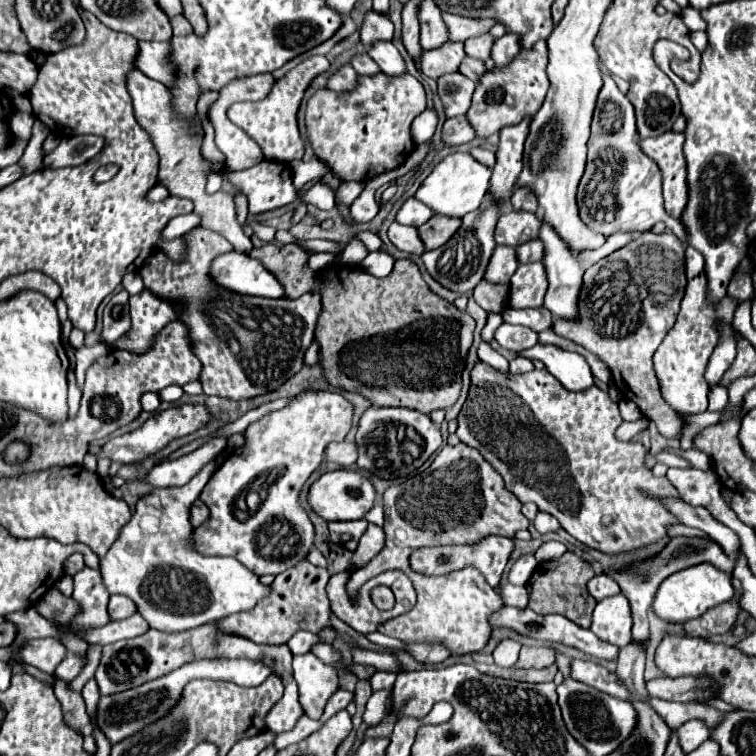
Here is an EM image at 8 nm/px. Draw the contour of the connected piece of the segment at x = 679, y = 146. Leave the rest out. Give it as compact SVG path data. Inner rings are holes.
M667 132L659 138L645 138L639 142L645 156L655 160L661 170L665 210L671 216L681 216L687 206L687 172L683 156L683 132Z

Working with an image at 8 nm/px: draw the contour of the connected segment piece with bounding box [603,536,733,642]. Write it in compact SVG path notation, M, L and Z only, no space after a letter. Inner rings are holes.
M673 536L669 538L669 542L665 544L665 548L643 560L643 562L637 562L637 564L631 564L627 568L621 568L621 570L605 570L603 574L611 576L619 588L621 588L621 594L627 596L629 604L631 604L631 616L633 616L633 640L635 642L647 642L649 638L649 622L647 622L647 610L655 598L655 592L661 584L661 580L665 580L667 576L679 572L679 570L685 570L685 568L691 568L695 564L703 564L703 562L709 562L713 564L715 568L723 570L723 572L733 572L733 560L731 556L727 556L723 552L723 548L719 548L719 544L715 544L715 540L711 538L687 538L687 536Z

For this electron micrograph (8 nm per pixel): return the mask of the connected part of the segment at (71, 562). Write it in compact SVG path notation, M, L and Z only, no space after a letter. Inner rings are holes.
M73 554L64 563L65 573L73 576L85 566L83 554Z

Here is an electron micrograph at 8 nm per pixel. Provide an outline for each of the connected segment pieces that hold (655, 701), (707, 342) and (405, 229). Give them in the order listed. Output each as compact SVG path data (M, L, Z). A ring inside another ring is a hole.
M649 698L649 704L663 716L671 730L677 730L683 722L703 720L707 728L713 728L721 720L721 712L705 704L683 704L683 702L665 702L659 698Z
M695 248L685 250L685 274L687 274L687 288L681 300L681 310L677 314L673 328L667 332L665 340L657 348L653 356L653 364L655 364L655 374L659 380L663 400L667 400L667 404L681 414L697 414L707 410L709 388L705 384L703 372L719 338L719 334L715 332L715 324L719 320L731 322L737 304L727 296L717 306L707 304L707 296L705 296L707 278L703 270L703 256Z
M393 222L389 226L387 236L399 250L405 250L405 252L411 252L411 254L423 254L423 242L419 240L417 228Z

